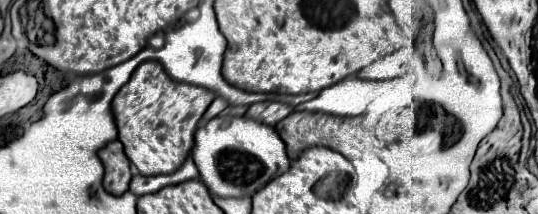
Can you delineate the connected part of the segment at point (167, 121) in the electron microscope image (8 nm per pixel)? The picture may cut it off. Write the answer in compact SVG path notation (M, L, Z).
M145 61L133 71L131 79L113 97L113 113L115 113L115 121L117 121L117 127L119 127L119 141L125 147L125 155L139 169L141 175L171 173L171 171L175 171L183 165L183 161L191 153L193 133L197 129L197 123L199 123L199 119L203 117L203 113L207 111L207 107L211 105L213 99L215 99L215 95L205 87L173 81L163 71L159 61Z

